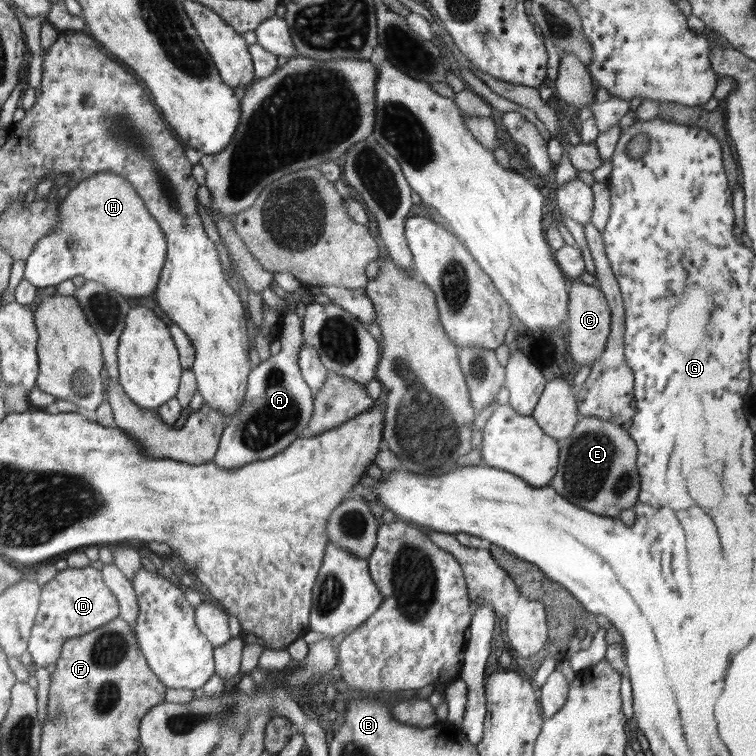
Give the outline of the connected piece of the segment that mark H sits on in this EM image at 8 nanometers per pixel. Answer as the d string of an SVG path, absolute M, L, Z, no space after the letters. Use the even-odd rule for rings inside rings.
M96 172L81 180L60 203L60 220L51 234L41 238L24 264L24 279L36 288L56 286L62 281L82 276L86 280L100 282L106 288L118 292L127 299L154 294L163 265L167 258L167 241L156 219L150 216L144 201L130 181L116 173Z

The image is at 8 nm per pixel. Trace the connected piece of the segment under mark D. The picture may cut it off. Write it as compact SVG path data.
M88 565L58 571L52 580L41 587L40 604L27 646L33 664L37 667L54 664L66 639L84 635L114 620L119 614L118 599L104 583L99 570Z

